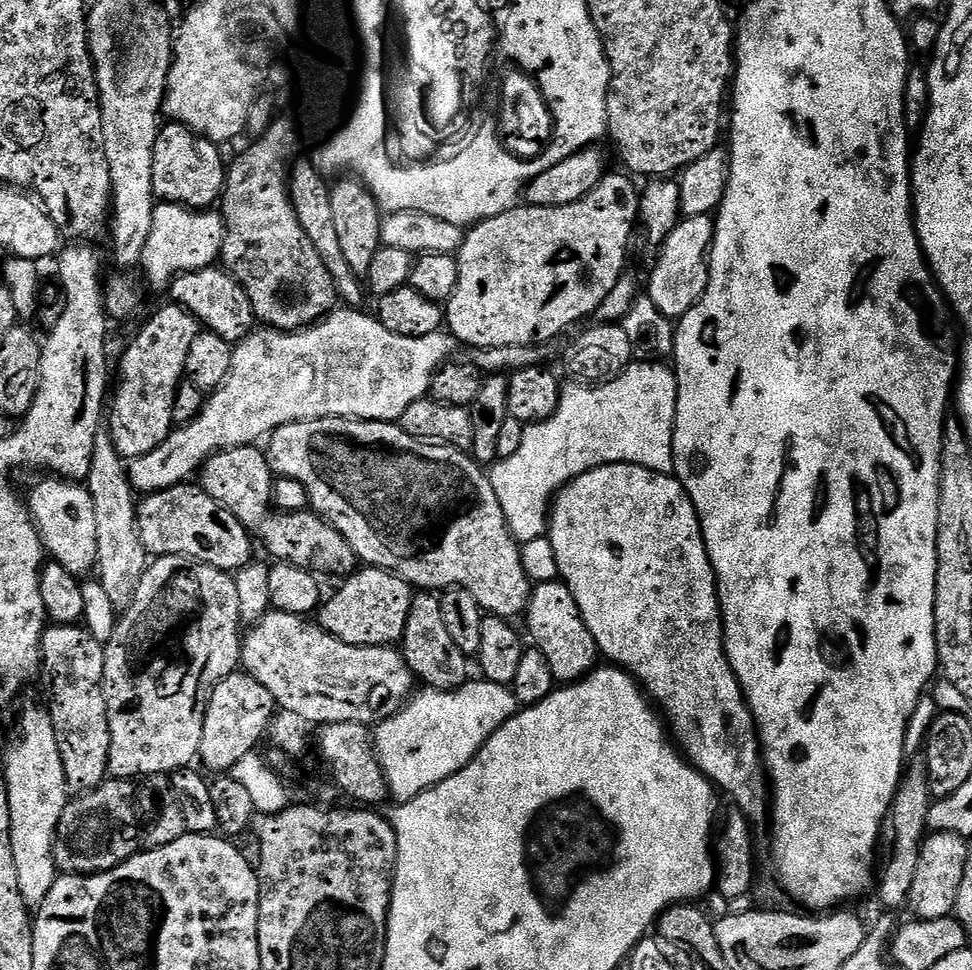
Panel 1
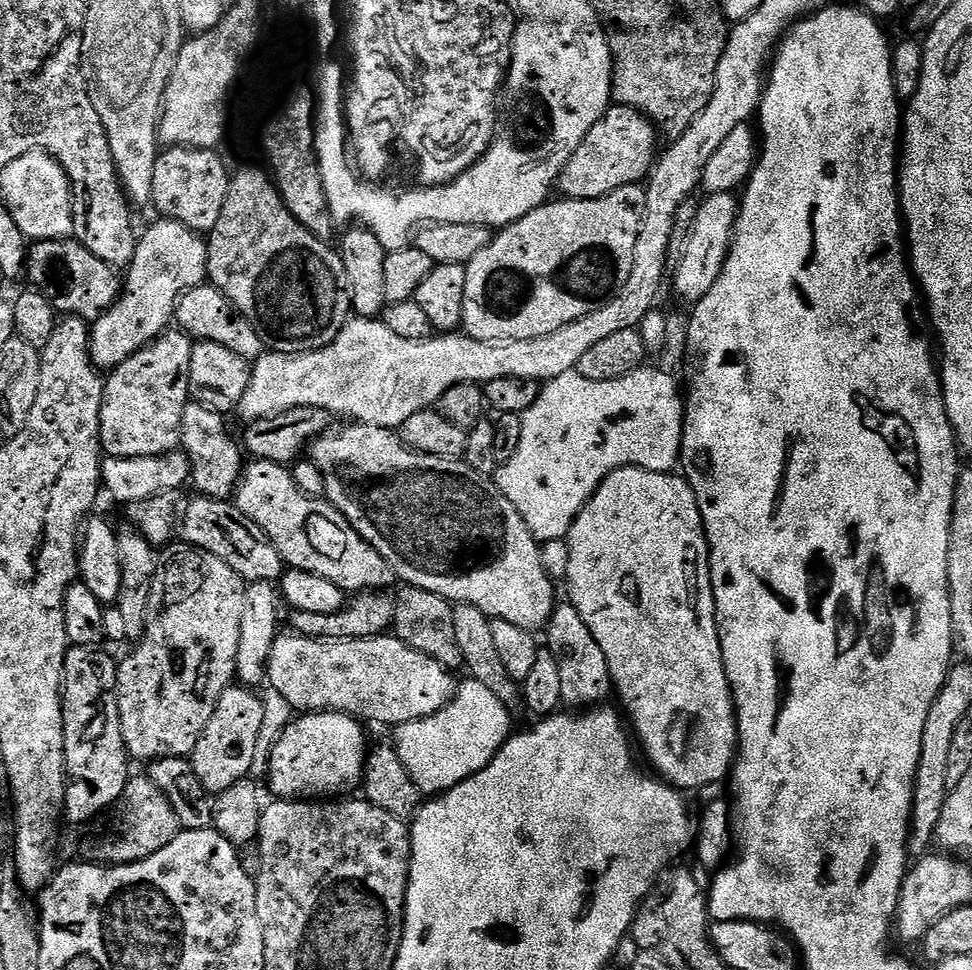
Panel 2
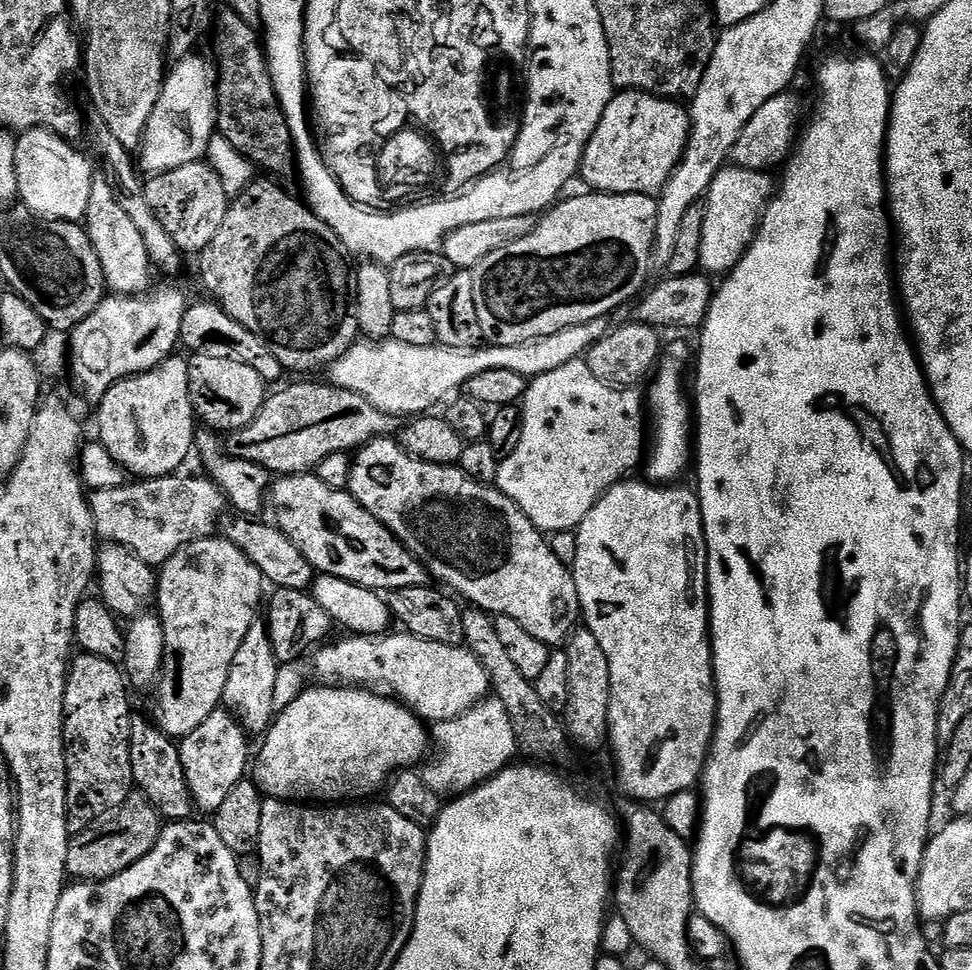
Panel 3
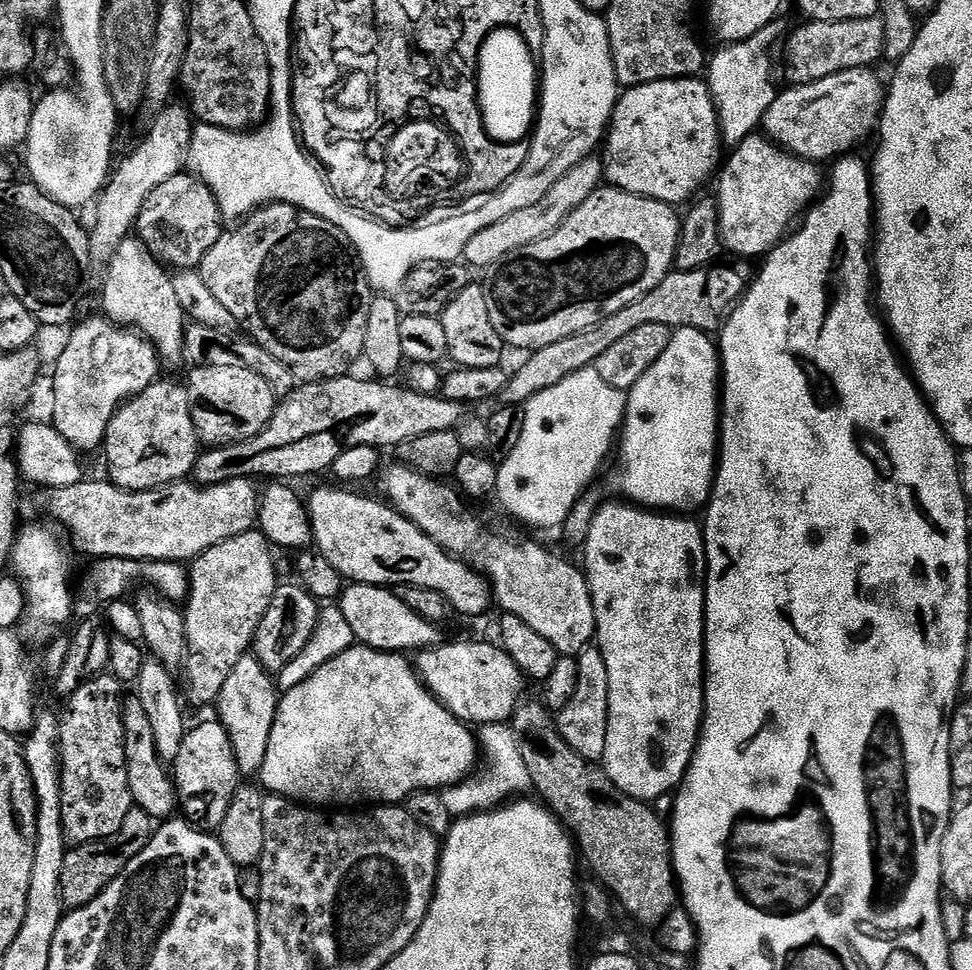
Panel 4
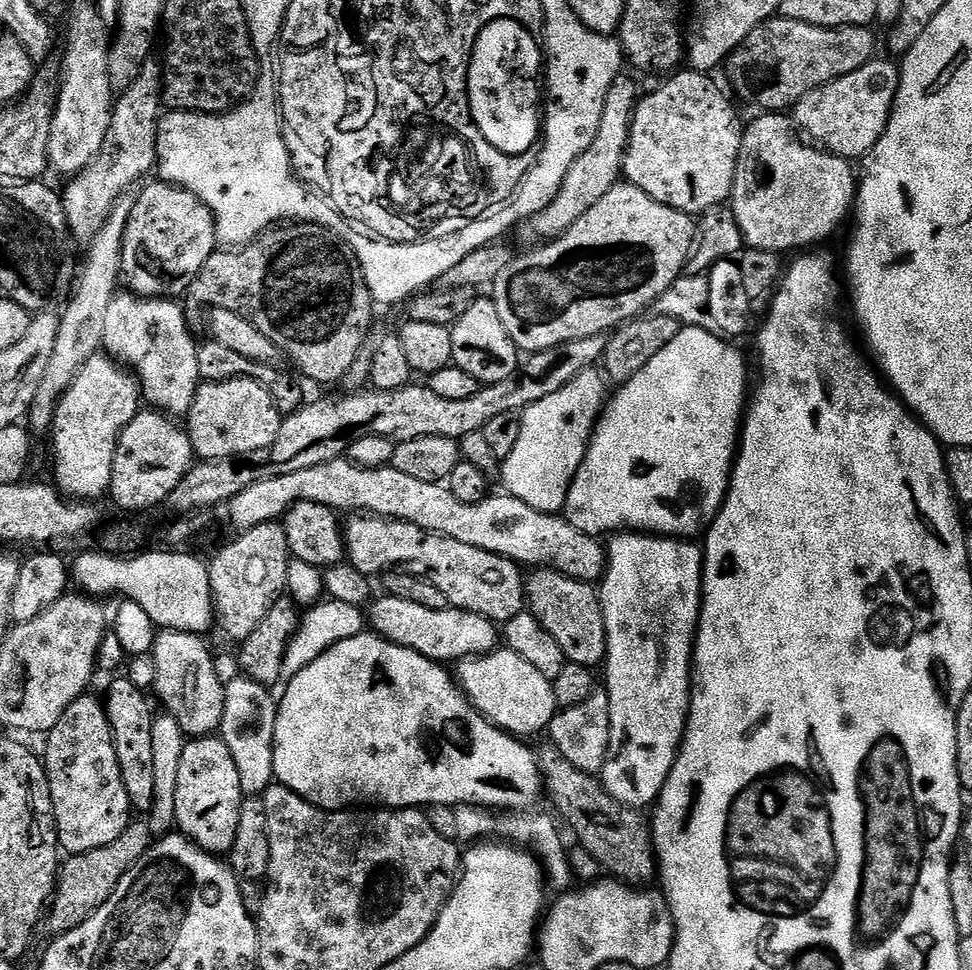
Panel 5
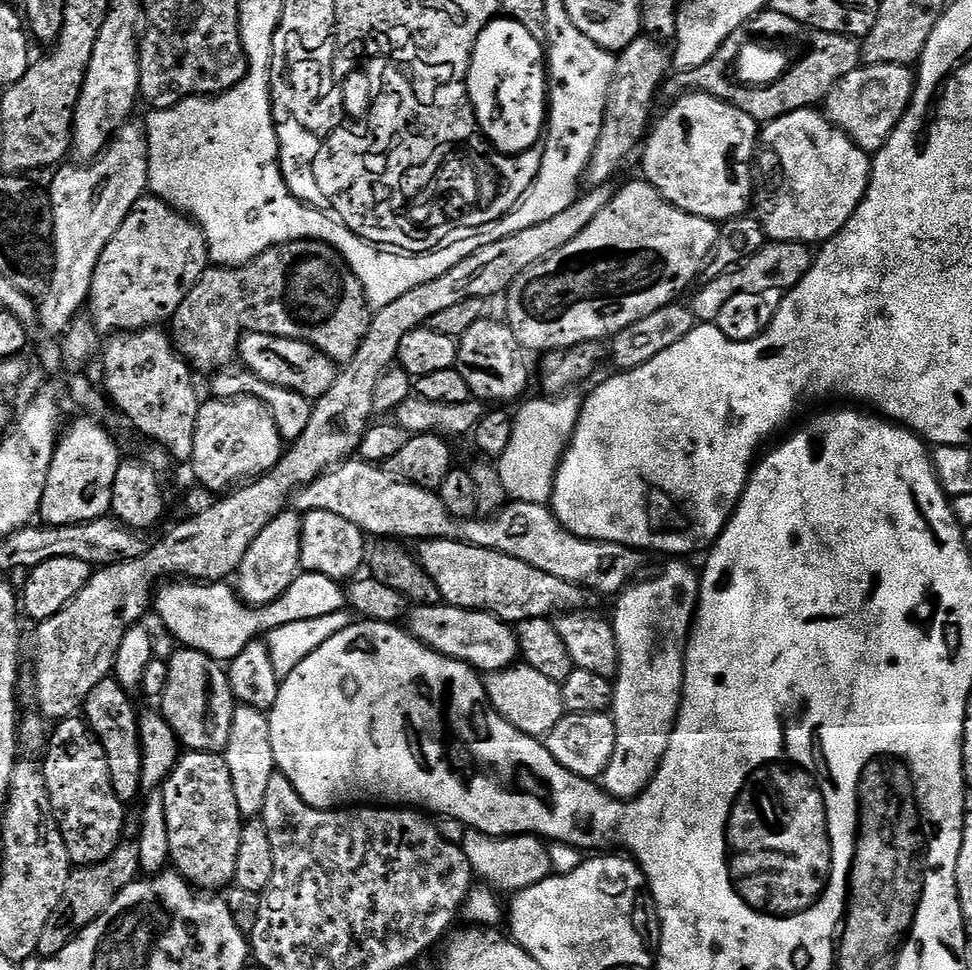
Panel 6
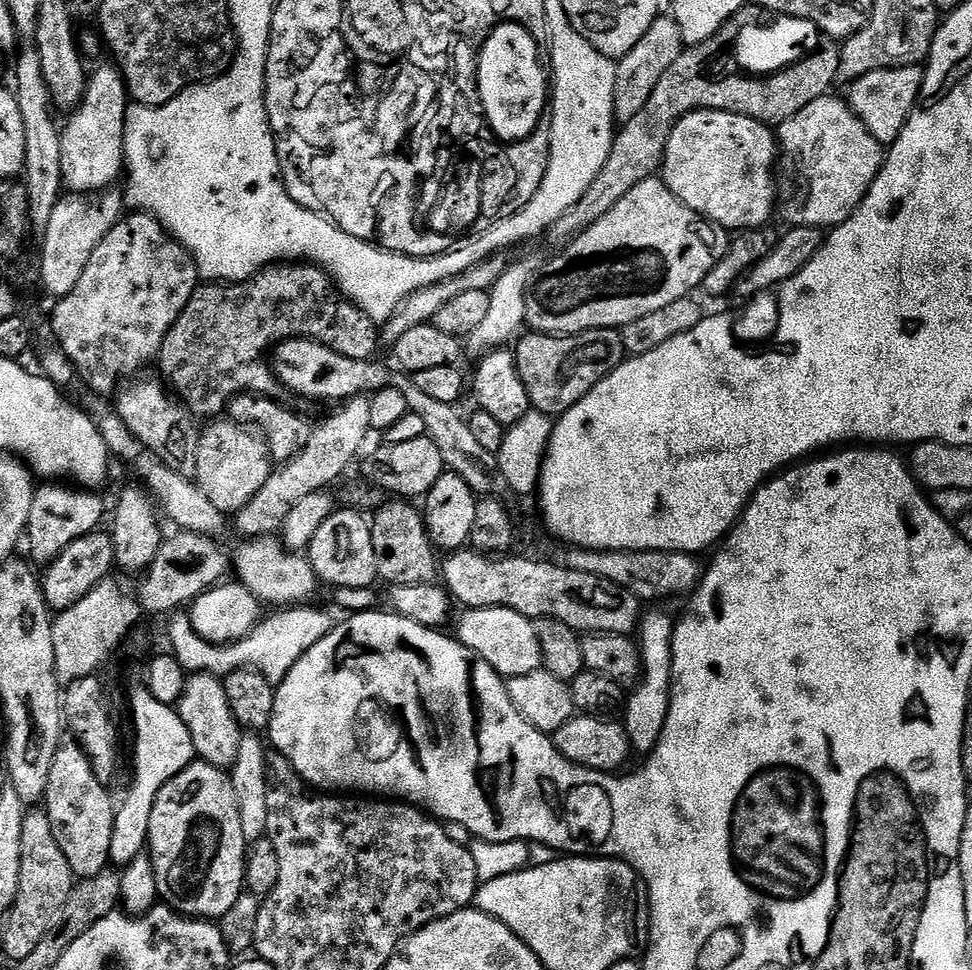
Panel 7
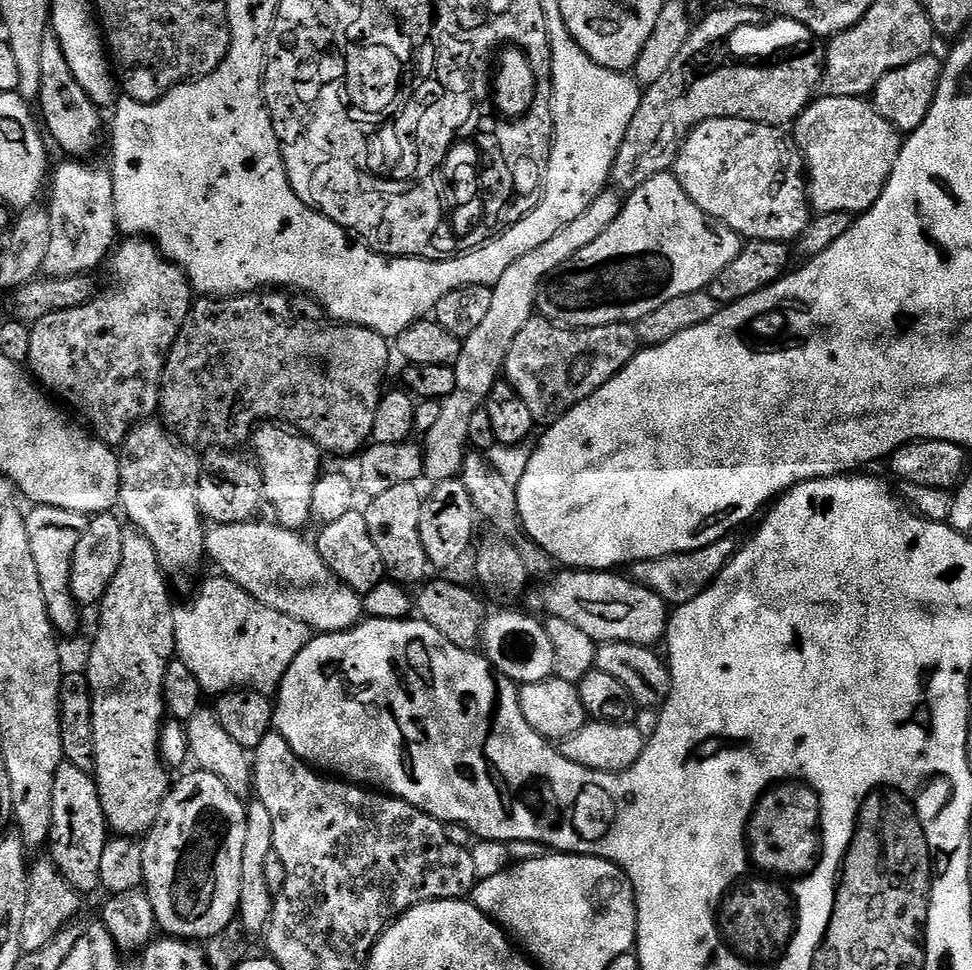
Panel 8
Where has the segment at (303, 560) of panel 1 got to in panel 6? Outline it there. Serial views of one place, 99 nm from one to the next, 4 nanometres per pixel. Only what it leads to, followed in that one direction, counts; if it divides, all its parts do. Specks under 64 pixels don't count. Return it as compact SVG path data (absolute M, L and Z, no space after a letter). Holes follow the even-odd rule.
M425 540L419 545L420 565L434 578L443 603L475 612L489 612L513 626L526 618L552 618L557 614L584 610L594 600L587 588L534 570L530 562L510 558L494 550L466 544L462 540Z

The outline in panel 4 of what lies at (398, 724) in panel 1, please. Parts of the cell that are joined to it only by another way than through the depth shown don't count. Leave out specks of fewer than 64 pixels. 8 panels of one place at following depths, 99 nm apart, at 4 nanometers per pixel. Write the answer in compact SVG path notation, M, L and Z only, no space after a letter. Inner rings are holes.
M511 723L483 725L478 732L478 748L482 753L479 767L459 784L449 784L440 792L442 802L448 804L453 818L489 811L533 791L530 770L518 750L518 738L514 738Z

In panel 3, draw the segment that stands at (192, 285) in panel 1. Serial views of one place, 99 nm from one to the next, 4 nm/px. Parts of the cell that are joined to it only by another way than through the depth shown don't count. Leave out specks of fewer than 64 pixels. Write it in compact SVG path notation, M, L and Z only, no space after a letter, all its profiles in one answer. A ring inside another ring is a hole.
M215 302L208 304L189 303L188 309L184 311L182 326L180 327L180 344L189 348L189 353L205 356L206 358L218 358L221 354L232 356L235 360L246 362L246 366L258 370L262 374L265 385L272 383L285 375L286 369L274 358L271 343L261 333L251 332L242 322L230 318L226 310Z

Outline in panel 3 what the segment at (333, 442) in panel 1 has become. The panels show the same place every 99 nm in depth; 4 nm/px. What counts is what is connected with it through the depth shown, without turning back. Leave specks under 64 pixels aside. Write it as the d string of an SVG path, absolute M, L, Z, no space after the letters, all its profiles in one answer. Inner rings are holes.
M381 438L365 444L363 448L355 453L349 470L347 491L352 493L352 497L366 511L374 514L374 518L378 518L378 522L382 526L386 526L386 530L390 530L390 534L394 534L398 538L398 542L402 542L402 546L406 546L406 550L410 554L414 554L414 558L418 558L420 563L427 567L429 577L437 585L451 590L457 597L465 596L469 605L481 608L483 612L487 612L493 617L505 616L506 618L514 618L514 622L522 625L532 637L538 638L538 642L546 642L549 646L567 645L569 636L576 631L581 623L582 613L578 602L578 586L574 586L571 567L563 564L556 557L551 543L546 539L545 533L536 528L534 522L530 522L530 518L526 518L526 514L522 514L522 510L518 505L509 496L502 494L499 488L470 478L470 474L466 474L458 466L431 464L425 460L413 460L409 452L405 452L395 439Z

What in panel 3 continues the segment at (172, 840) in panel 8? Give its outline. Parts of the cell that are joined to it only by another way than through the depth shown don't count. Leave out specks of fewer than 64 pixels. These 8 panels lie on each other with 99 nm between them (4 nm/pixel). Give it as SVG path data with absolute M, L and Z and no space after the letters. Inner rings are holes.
M218 710L214 714L210 714L210 718L206 718L206 722L202 722L202 726L198 726L198 730L194 730L190 735L183 737L179 741L180 753L182 754L182 770L186 770L186 782L188 783L188 792L192 796L192 803L197 809L200 808L208 814L215 814L218 806L222 806L222 802L226 802L230 790L234 790L234 786L238 786L240 780L245 779L247 770L250 768L250 756L248 760L248 743L250 737L244 731L243 726L237 722L235 716L227 710Z

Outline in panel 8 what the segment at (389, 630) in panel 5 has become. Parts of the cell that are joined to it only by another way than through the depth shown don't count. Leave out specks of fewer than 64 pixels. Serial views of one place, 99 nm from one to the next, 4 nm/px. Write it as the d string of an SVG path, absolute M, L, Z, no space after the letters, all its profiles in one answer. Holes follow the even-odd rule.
M496 612L487 617L480 630L483 655L488 657L499 675L510 678L513 684L523 686L551 680L555 677L554 650L543 623L524 612Z

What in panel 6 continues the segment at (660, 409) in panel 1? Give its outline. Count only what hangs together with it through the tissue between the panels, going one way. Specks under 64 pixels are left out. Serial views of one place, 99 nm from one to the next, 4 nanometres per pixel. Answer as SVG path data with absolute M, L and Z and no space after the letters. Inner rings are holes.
M552 394L544 398L548 400L525 399L519 405L521 408L515 409L514 434L510 434L510 446L506 446L506 454L498 458L502 486L506 486L513 501L542 505L551 501L560 459L568 449L580 417L581 397L572 395L576 394Z

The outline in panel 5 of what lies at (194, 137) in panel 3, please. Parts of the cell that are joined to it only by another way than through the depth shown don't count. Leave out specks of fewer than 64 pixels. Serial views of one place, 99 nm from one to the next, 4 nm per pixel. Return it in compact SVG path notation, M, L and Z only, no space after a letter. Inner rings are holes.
M128 194L116 199L116 205L109 210L106 222L100 227L98 234L94 234L94 238L87 241L88 257L85 258L84 264L82 260L79 265L72 286L72 294L63 305L58 338L54 338L54 354L50 354L50 362L46 362L46 374L42 374L38 394L26 417L33 433L47 433L51 429L52 418L56 414L56 403L60 400L60 395L70 386L70 382L75 378L80 367L101 351L102 321L117 291L118 279L121 277L122 238L132 209L132 201L133 197Z

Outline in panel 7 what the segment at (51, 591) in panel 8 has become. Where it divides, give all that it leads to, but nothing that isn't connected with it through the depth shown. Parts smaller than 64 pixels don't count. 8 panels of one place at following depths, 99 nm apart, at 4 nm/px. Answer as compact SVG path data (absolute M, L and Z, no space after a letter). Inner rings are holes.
M64 482L41 483L36 489L34 502L30 506L26 533L28 552L32 555L31 563L36 566L52 564L54 558L58 558L58 554L62 554L62 550L70 546L70 542L97 531L101 527L100 519L103 516L105 519L104 500L95 491L81 490Z

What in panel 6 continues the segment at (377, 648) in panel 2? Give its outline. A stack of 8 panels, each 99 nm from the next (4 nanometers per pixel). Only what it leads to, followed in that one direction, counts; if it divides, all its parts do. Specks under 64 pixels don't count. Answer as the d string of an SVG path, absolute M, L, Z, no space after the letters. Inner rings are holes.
M523 662L497 672L487 673L484 689L488 701L492 703L492 709L502 714L502 718L506 718L510 726L522 730L522 734L527 736L547 737L548 732L554 730L554 726L558 726L560 719L566 715L560 685L550 682L550 678L538 674L538 670Z

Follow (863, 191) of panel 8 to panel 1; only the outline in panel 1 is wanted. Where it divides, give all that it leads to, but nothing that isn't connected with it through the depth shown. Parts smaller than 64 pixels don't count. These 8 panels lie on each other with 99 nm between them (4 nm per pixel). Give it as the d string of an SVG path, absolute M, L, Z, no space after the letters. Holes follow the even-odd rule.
M684 216L663 244L659 245L660 257L648 276L646 294L664 316L685 316L702 298L708 285L708 254L715 233L716 222L712 216Z

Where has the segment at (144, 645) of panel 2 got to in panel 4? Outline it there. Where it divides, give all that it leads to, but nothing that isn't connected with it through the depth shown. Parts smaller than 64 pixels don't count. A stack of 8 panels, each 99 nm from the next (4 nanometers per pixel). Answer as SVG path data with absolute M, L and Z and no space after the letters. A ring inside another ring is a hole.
M253 530L230 538L191 561L187 599L182 608L188 643L182 688L189 705L215 702L222 686L226 686L226 678L230 678L230 670L238 666L238 658L249 655L258 622L262 622L262 614L266 614L278 587L276 560L271 551L267 538Z

